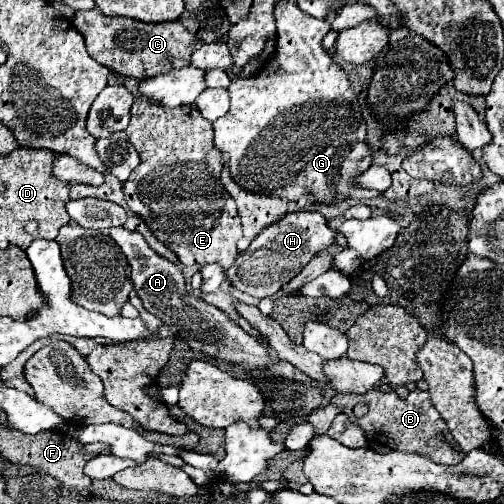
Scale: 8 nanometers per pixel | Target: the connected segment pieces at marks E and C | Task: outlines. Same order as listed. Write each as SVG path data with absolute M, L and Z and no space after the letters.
M135 98L131 106L131 122L127 126L129 142L141 156L141 164L131 172L129 180L123 184L123 196L131 212L145 218L151 232L161 240L169 250L173 250L181 264L185 266L205 266L221 264L223 270L231 268L239 250L237 240L241 238L241 222L237 218L237 206L231 196L225 192L219 176L223 168L221 152L213 146L213 126L205 120L197 106L179 106L179 108L161 108L159 104L149 104L149 100Z
M99 8L77 12L73 18L73 26L85 38L89 54L99 60L105 68L133 78L149 78L175 70L179 64L189 62L189 56L195 48L195 36L185 30L185 26L175 22L147 24L133 18L111 18L105 16Z

